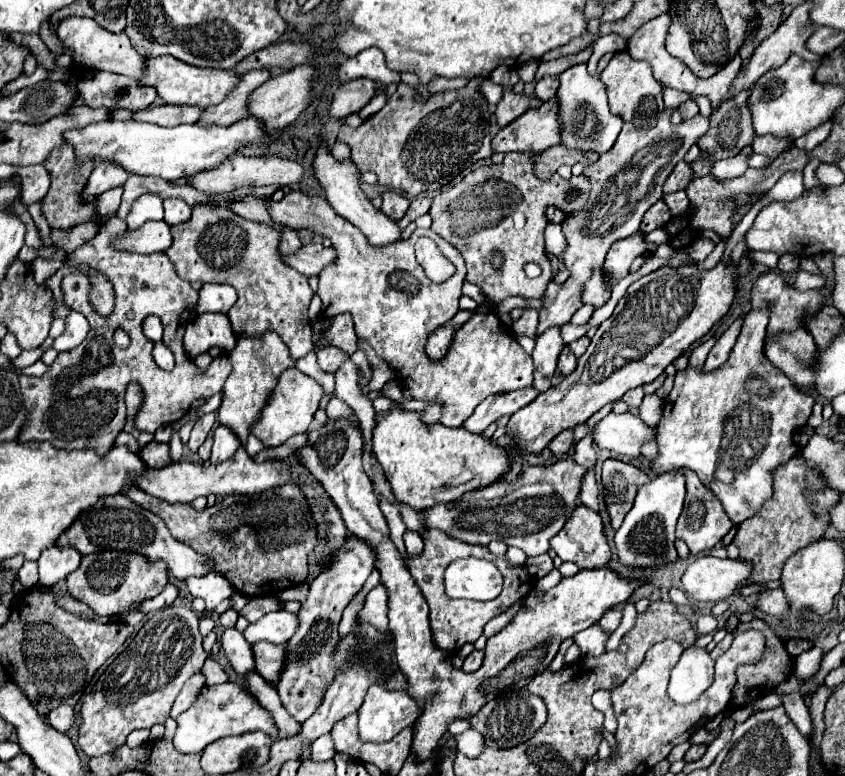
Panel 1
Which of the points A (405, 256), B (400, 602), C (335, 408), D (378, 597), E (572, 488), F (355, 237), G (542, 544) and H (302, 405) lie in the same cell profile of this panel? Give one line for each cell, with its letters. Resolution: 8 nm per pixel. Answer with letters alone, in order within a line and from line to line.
A F
B
C
D
E G
H

